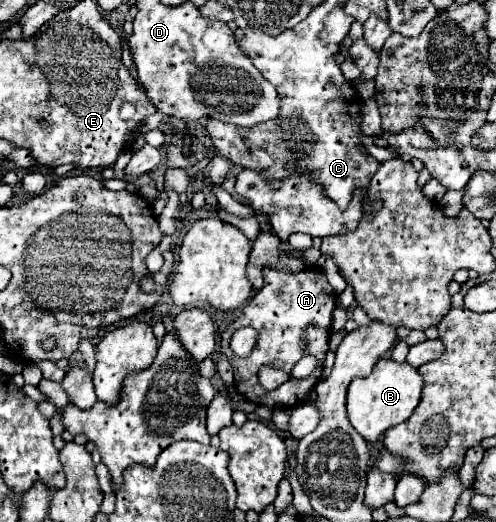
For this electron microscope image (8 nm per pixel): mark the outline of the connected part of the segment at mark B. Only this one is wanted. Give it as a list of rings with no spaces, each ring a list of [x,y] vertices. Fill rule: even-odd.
[[[380,359],[366,379],[354,379],[346,395],[346,413],[350,425],[368,441],[378,441],[390,427],[406,421],[420,403],[422,375],[408,363]]]

